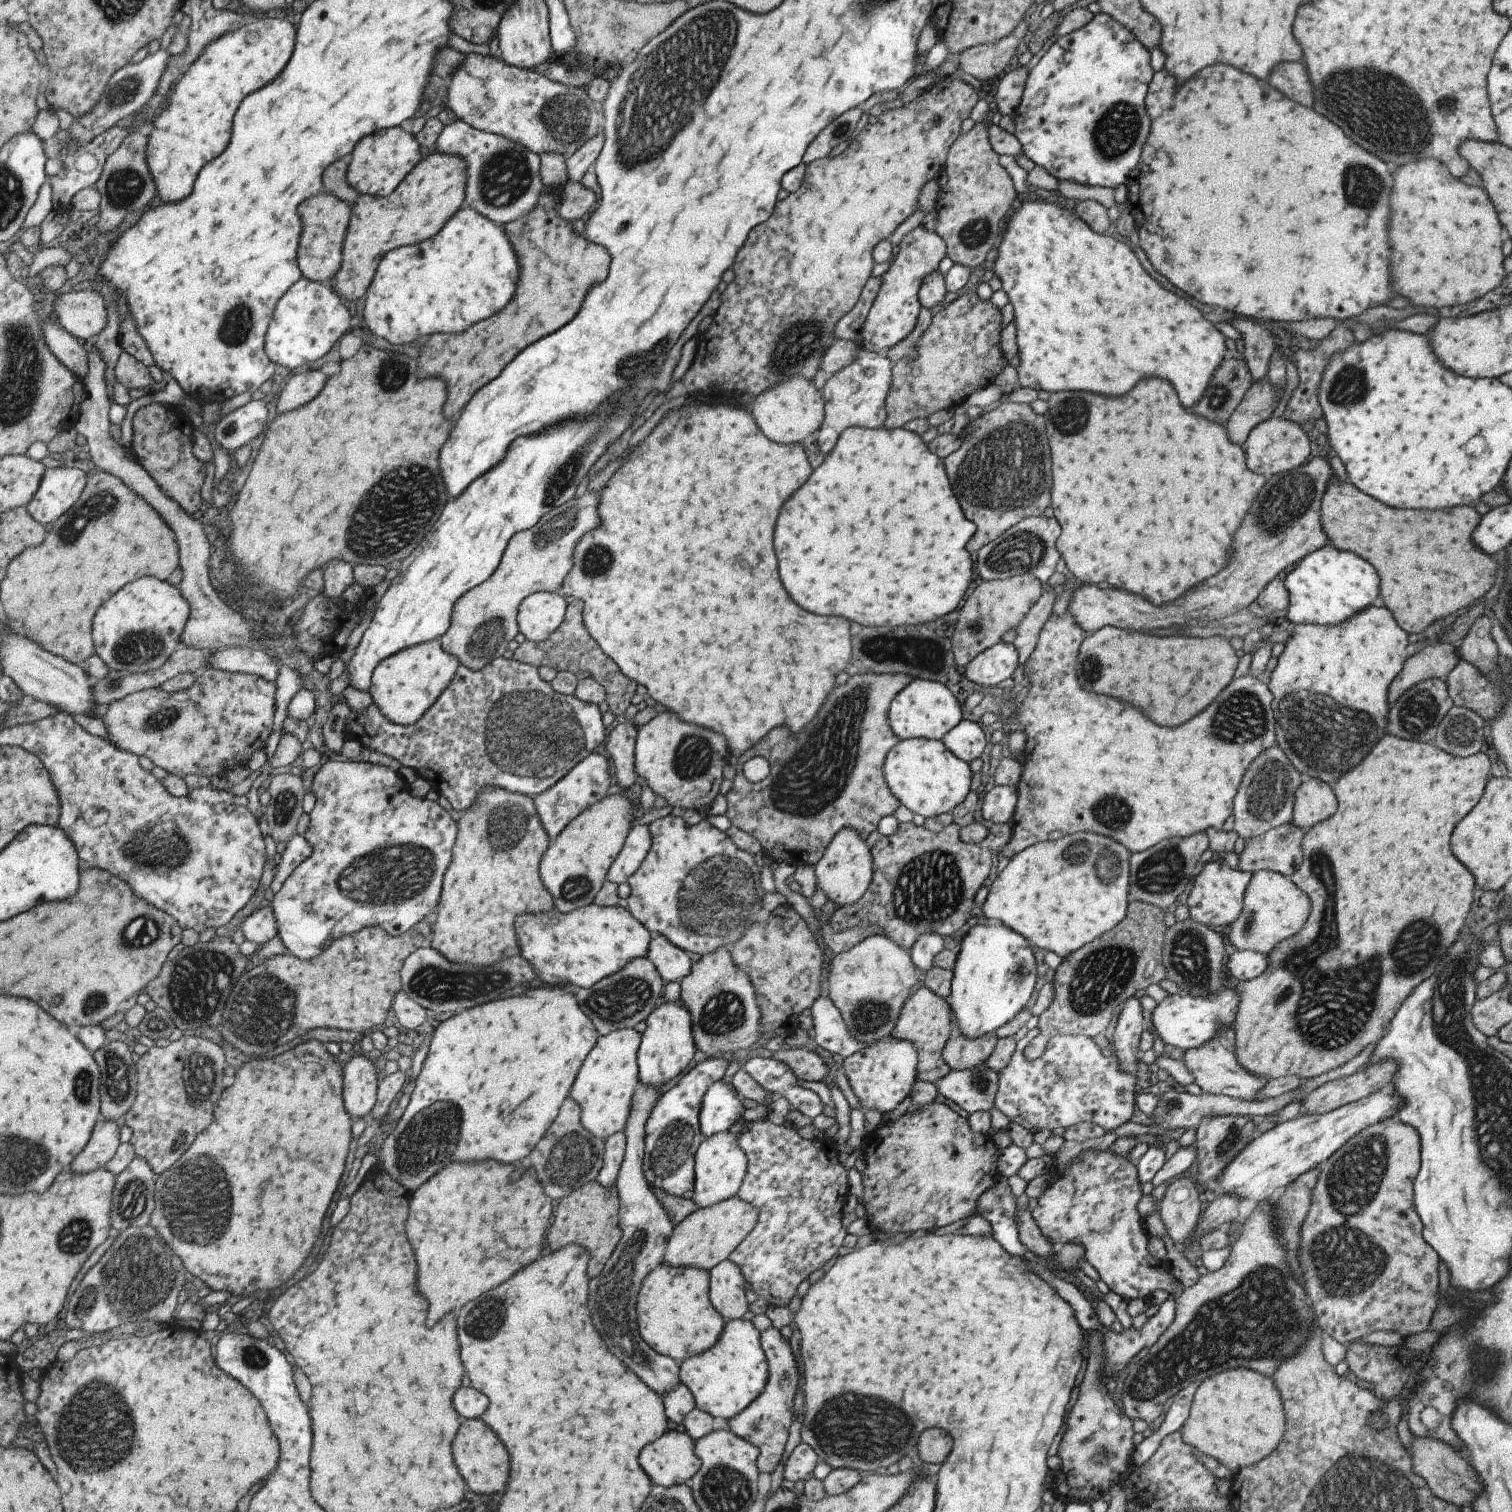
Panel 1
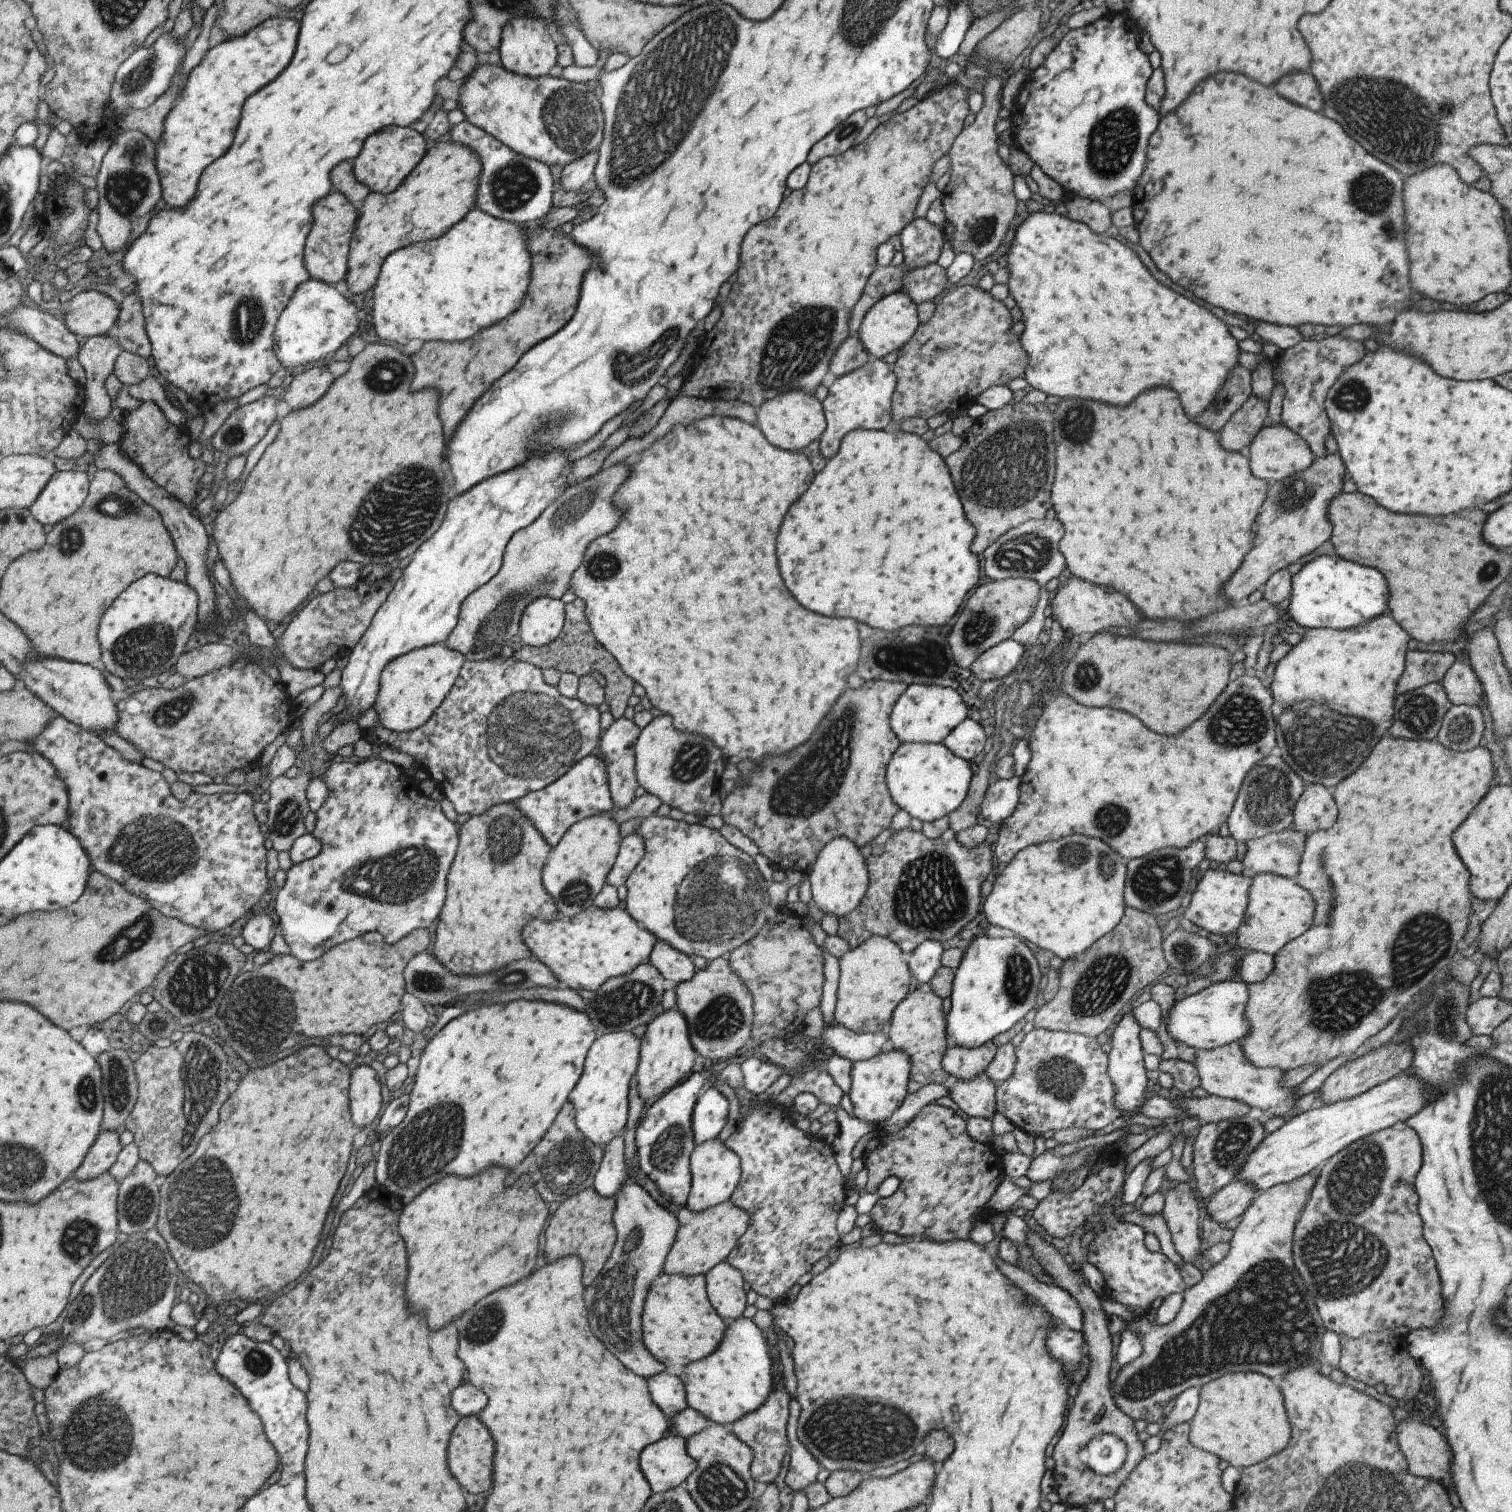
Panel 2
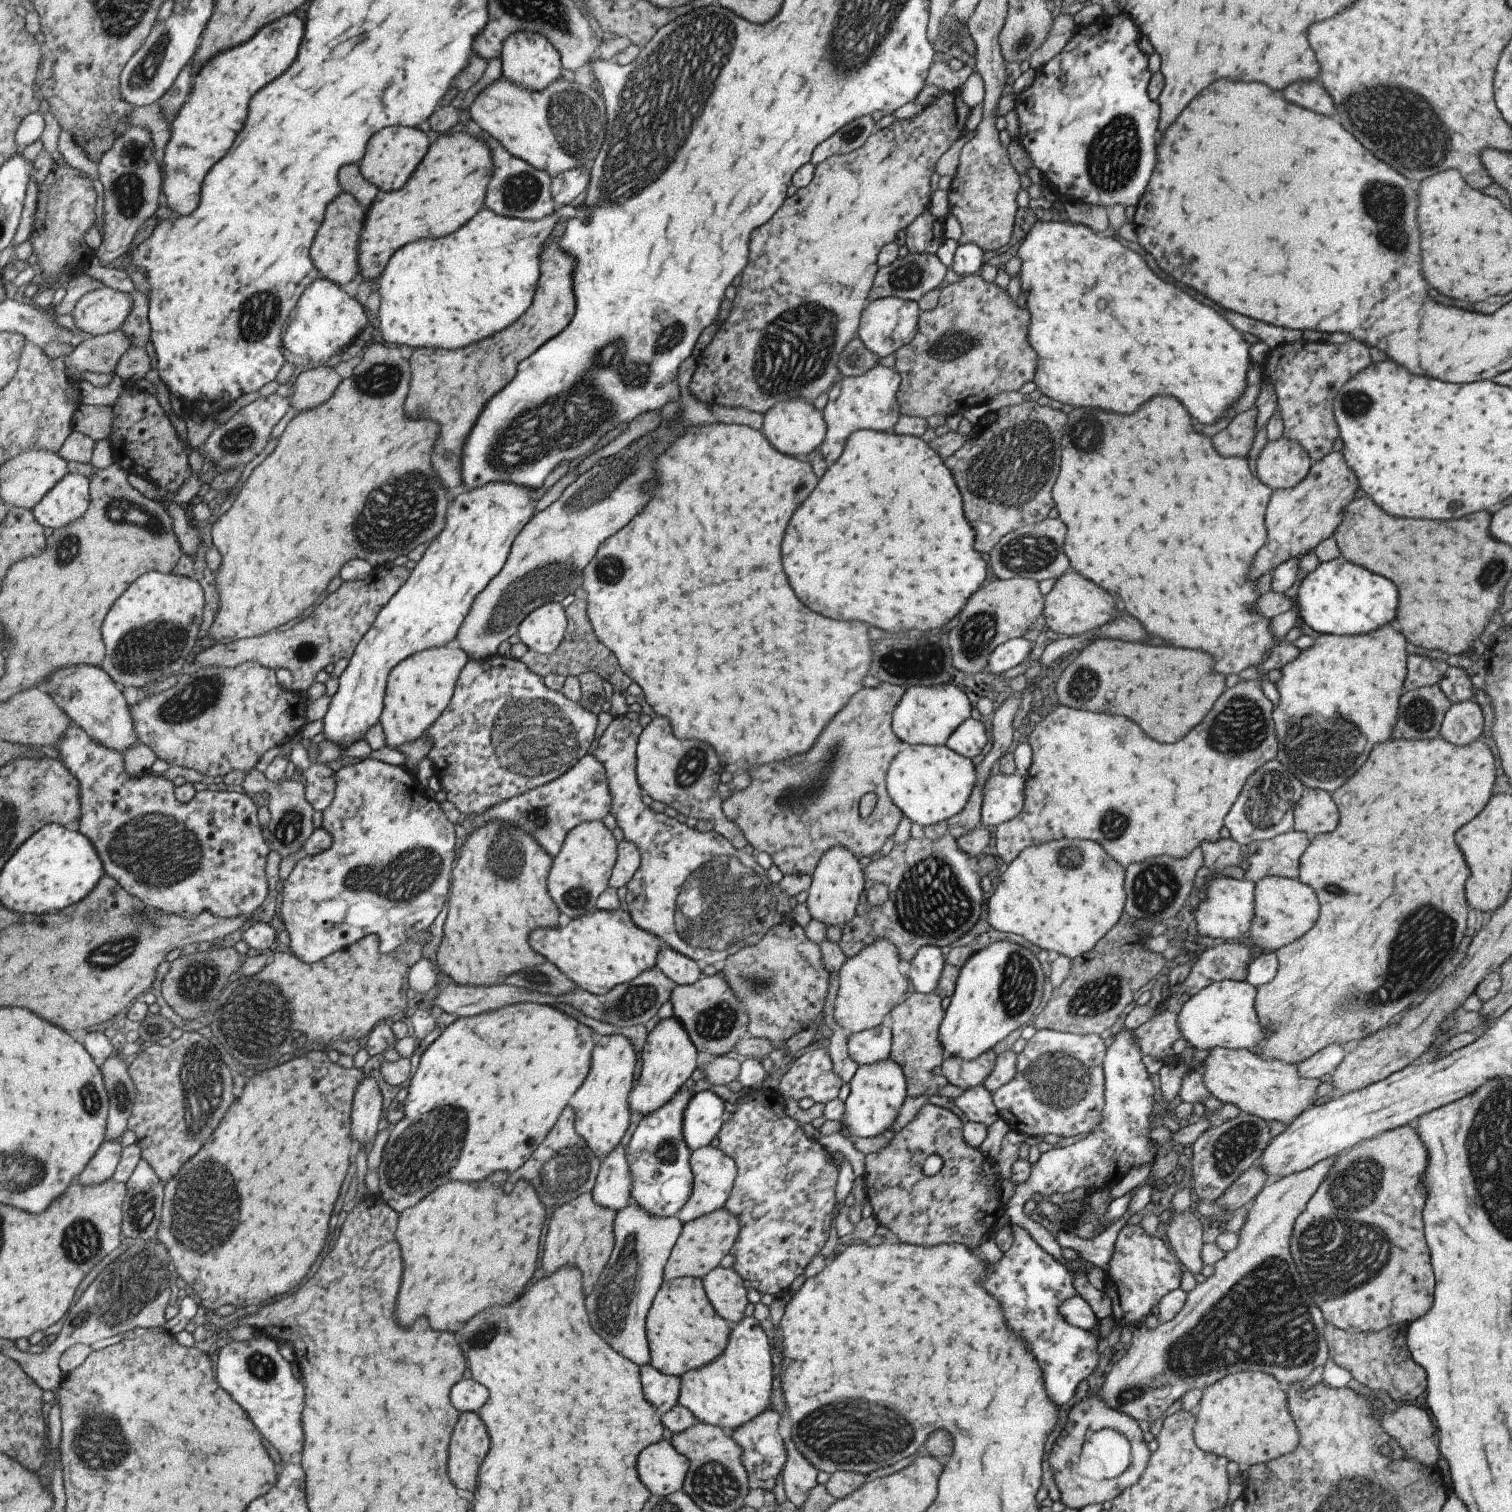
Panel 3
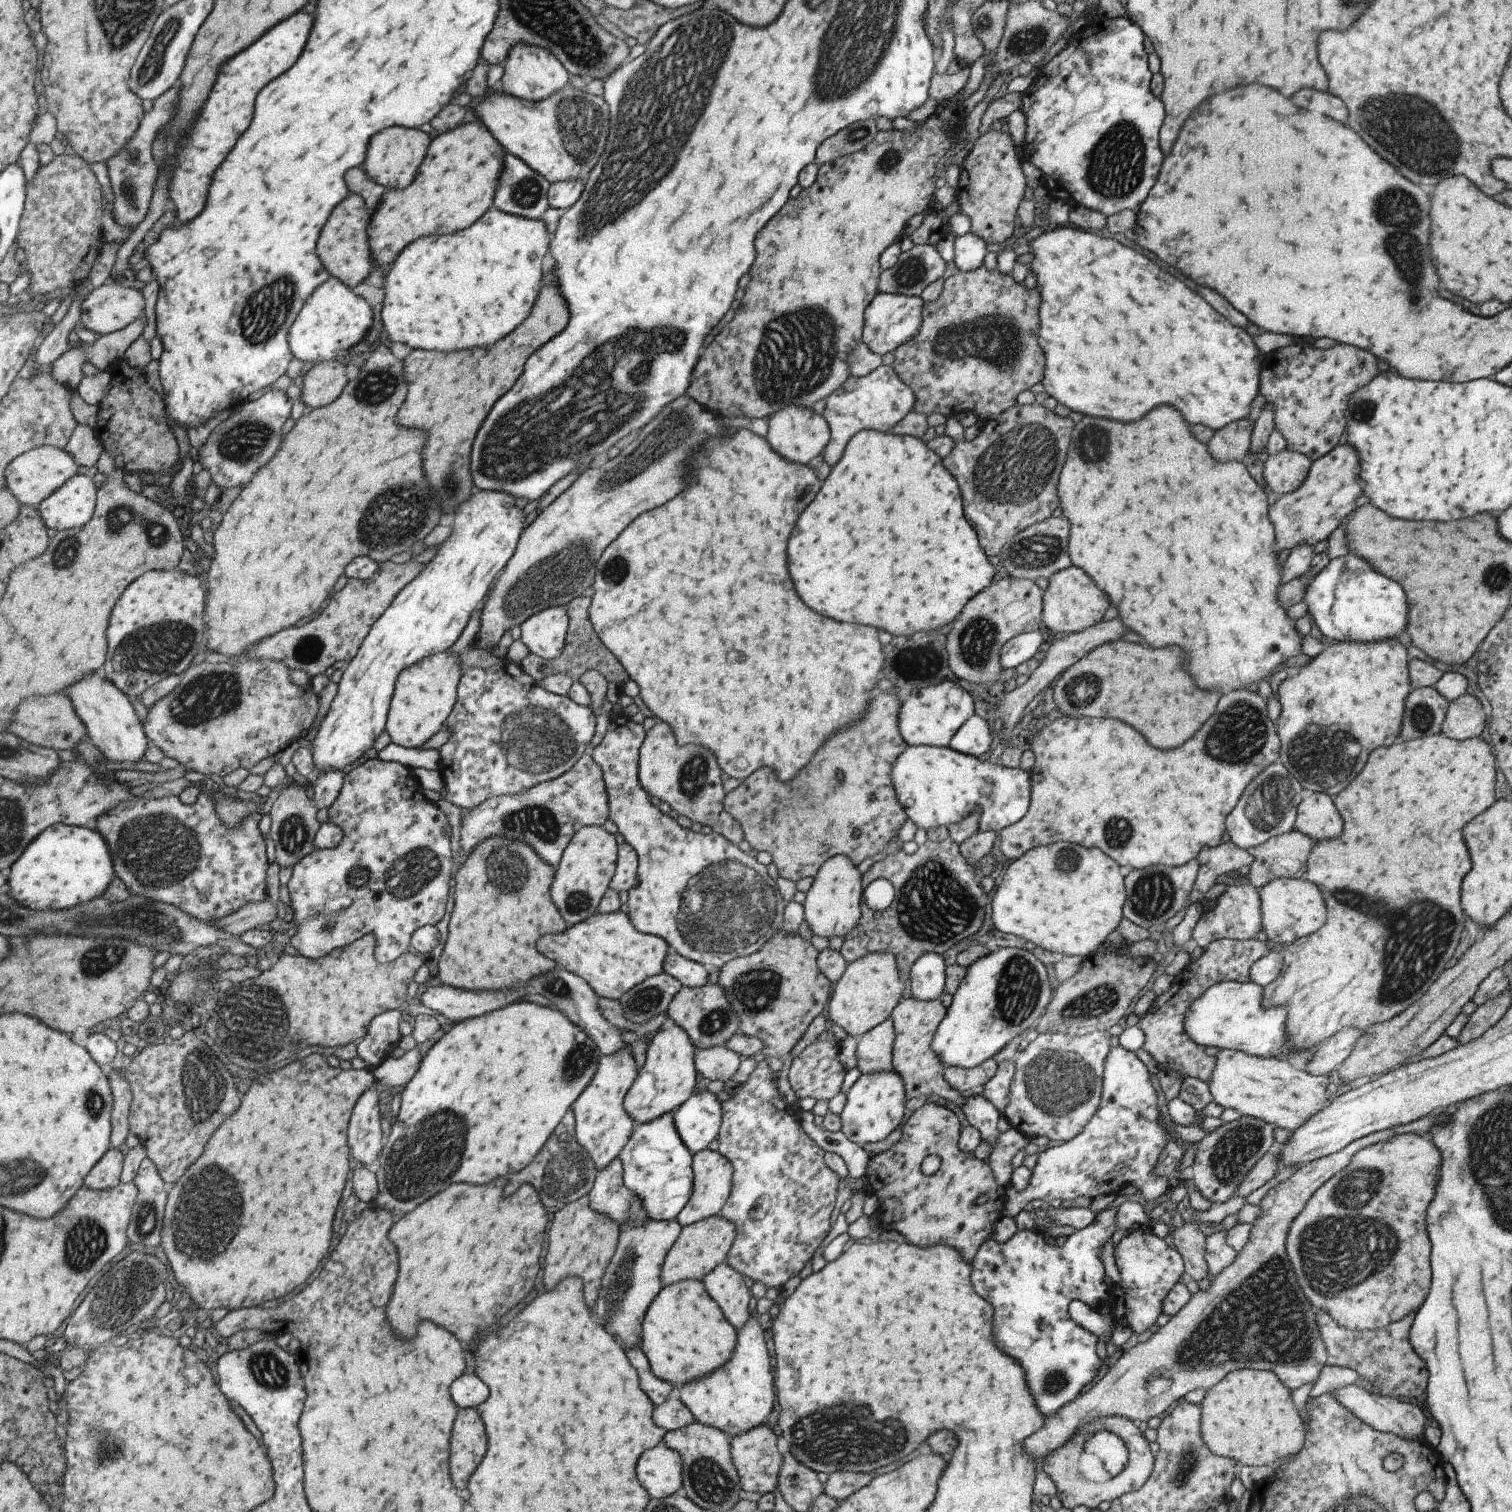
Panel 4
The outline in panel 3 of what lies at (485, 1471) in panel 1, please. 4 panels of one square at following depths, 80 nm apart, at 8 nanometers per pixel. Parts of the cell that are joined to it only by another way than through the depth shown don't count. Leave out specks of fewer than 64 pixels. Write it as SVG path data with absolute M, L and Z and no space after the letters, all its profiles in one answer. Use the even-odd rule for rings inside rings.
M461 1414L451 1434L451 1482L457 1488L473 1490L477 1470L489 1450L489 1436L477 1414Z

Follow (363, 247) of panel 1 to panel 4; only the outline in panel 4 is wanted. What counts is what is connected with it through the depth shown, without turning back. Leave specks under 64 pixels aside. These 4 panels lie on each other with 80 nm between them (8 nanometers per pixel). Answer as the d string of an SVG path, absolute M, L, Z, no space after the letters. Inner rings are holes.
M476 120L433 136L431 154L427 154L427 162L423 162L414 181L407 188L387 190L382 204L372 213L368 238L375 267L388 269L406 246L420 238L466 229L491 206L505 151L486 126Z

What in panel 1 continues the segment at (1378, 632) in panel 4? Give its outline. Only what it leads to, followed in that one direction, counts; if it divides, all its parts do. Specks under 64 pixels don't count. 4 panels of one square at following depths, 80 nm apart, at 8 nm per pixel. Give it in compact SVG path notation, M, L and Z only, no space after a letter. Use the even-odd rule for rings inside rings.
M1329 545L1306 554L1283 578L1282 584L1288 595L1286 619L1292 625L1335 626L1345 622L1358 610L1375 604L1379 588L1377 574L1367 562L1352 552L1337 550Z

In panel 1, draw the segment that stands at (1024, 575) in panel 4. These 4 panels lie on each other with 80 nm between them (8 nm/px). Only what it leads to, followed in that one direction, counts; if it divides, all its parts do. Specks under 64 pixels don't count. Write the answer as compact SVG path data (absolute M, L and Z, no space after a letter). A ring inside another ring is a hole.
M1043 516L1025 517L1017 524L1005 529L995 540L984 544L975 556L977 574L982 581L1007 579L1012 575L1027 573L1035 576L1047 586L1047 580L1054 572L1060 554L1055 548L1056 538L1060 535L1059 524L1053 518Z

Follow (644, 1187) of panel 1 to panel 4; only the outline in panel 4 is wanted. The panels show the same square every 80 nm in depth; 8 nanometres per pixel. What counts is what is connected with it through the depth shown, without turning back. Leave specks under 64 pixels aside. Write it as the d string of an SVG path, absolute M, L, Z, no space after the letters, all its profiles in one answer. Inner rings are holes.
M645 1219L637 1226L627 1225L622 1231L618 1230L613 1256L602 1274L597 1298L589 1312L603 1326L605 1332L613 1334L613 1338L623 1348L635 1347L640 1342L642 1318L662 1287L662 1264L667 1251L680 1233L680 1227L676 1219Z

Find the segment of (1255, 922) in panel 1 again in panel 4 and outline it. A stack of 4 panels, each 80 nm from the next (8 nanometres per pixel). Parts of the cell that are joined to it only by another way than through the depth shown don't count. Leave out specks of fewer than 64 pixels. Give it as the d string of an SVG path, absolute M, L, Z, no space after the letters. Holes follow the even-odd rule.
M1281 877L1256 889L1259 897L1260 931L1275 949L1315 932L1326 917L1325 903L1318 887L1305 879Z

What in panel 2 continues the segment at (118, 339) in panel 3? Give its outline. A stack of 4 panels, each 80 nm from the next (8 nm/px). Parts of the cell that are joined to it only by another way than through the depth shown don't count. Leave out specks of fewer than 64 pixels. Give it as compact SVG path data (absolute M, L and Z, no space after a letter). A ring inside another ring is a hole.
M111 335L90 337L79 350L78 362L84 370L85 383L82 386L85 392L86 416L93 424L107 420L113 407L113 400L105 388L107 378L114 374L114 369L123 352L117 338Z

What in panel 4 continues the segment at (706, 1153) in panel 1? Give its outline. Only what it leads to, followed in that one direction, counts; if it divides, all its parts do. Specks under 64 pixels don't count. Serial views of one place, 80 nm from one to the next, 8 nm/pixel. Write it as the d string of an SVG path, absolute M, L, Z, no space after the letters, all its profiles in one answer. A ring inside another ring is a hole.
M701 1149L692 1154L692 1191L685 1206L677 1213L676 1221L680 1226L699 1222L708 1216L717 1215L725 1204L730 1193L732 1166L731 1163L717 1151Z

